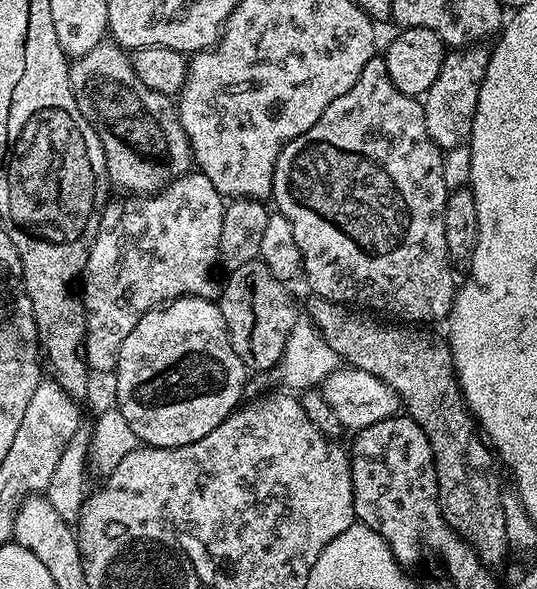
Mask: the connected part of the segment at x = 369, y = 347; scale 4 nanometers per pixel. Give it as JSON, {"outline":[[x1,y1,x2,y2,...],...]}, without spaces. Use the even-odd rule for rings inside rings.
{"outline":[[318,295,311,297,306,315,316,326,316,331,336,352,337,357,345,365,366,370,366,374,374,374,382,382,386,382,396,391,403,411,412,417,422,430,426,430,426,438,430,438,430,446,434,450,434,470,438,478,438,494,440,509,446,522,466,543,478,554,483,564,495,566,510,556,506,536,506,517,502,510,502,485,496,473,498,460,493,449,486,443,485,437,478,431,478,425,464,403,464,395,456,380,456,371,452,365,452,352,448,348,447,339,443,335,435,336,427,332,424,326,405,326,400,322,381,322,375,315,365,314,360,310,350,310,347,304,336,304]]}

